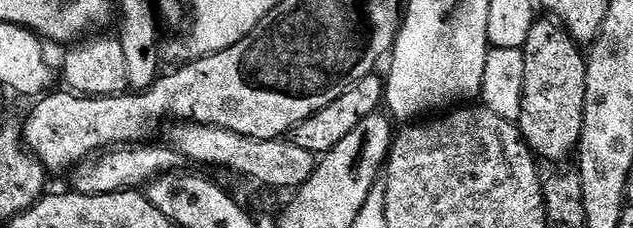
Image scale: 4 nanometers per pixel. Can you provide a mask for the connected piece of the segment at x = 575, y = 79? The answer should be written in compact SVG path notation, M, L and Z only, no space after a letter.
M538 18L523 48L523 101L519 126L525 144L538 160L561 163L577 150L583 133L583 109L587 97L586 56L561 23Z

